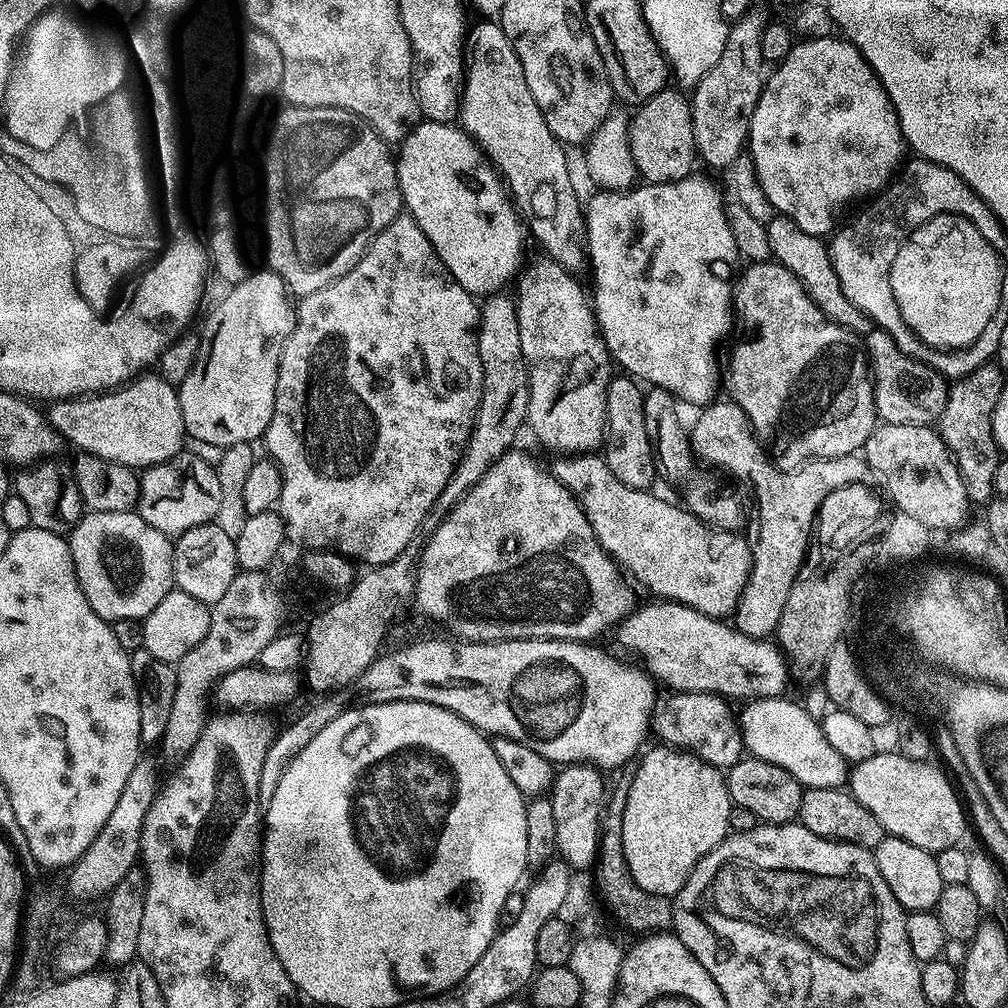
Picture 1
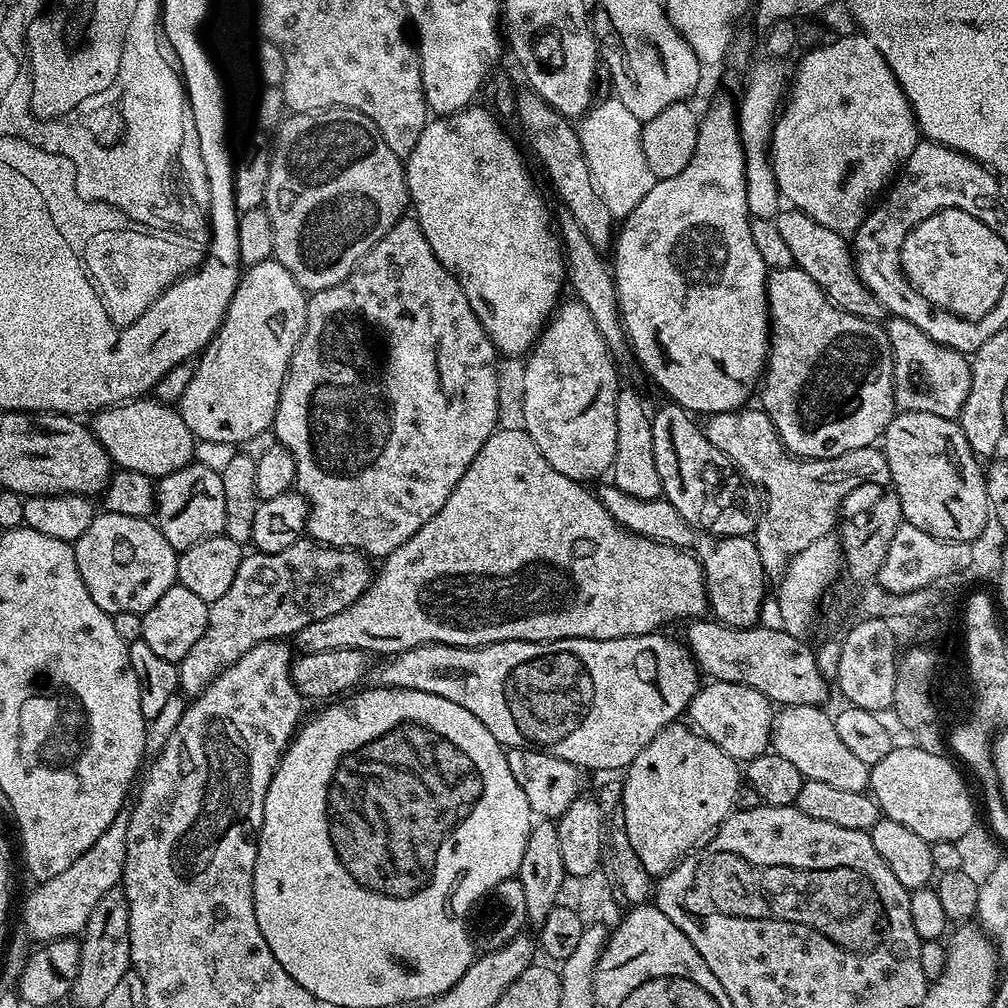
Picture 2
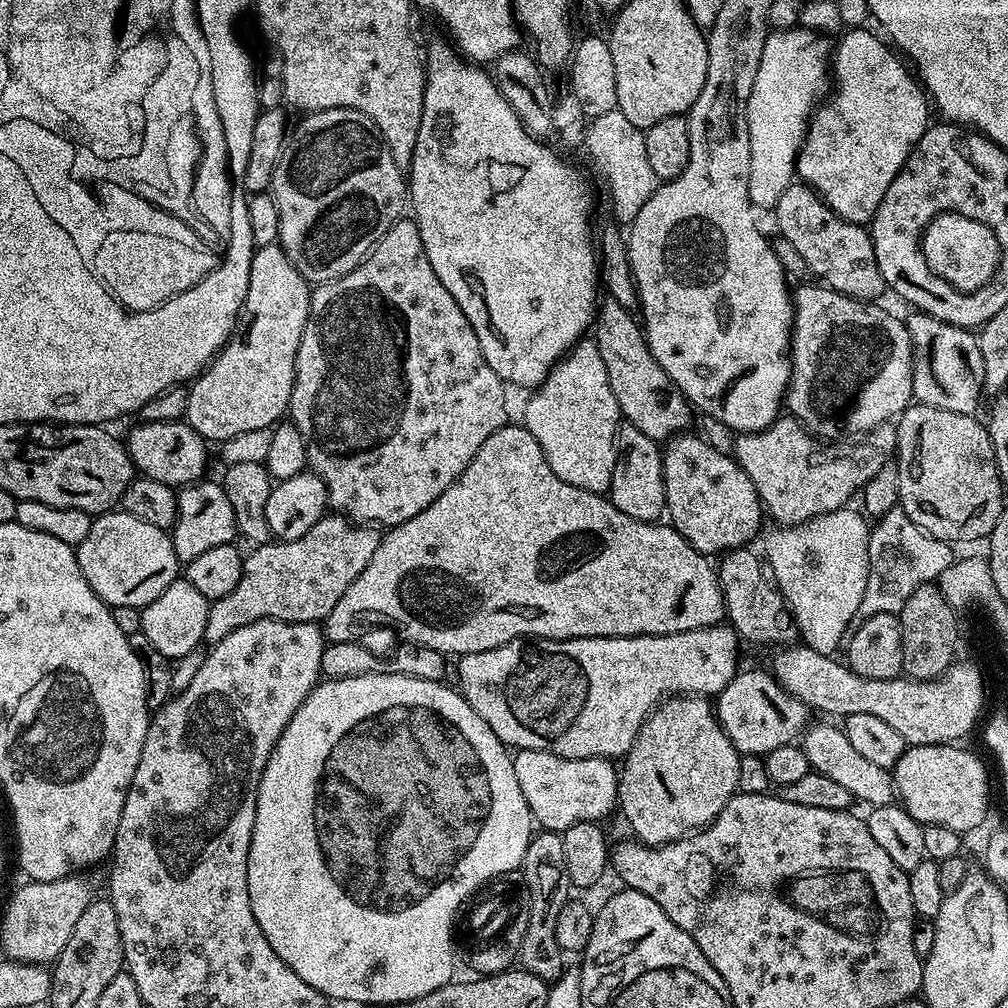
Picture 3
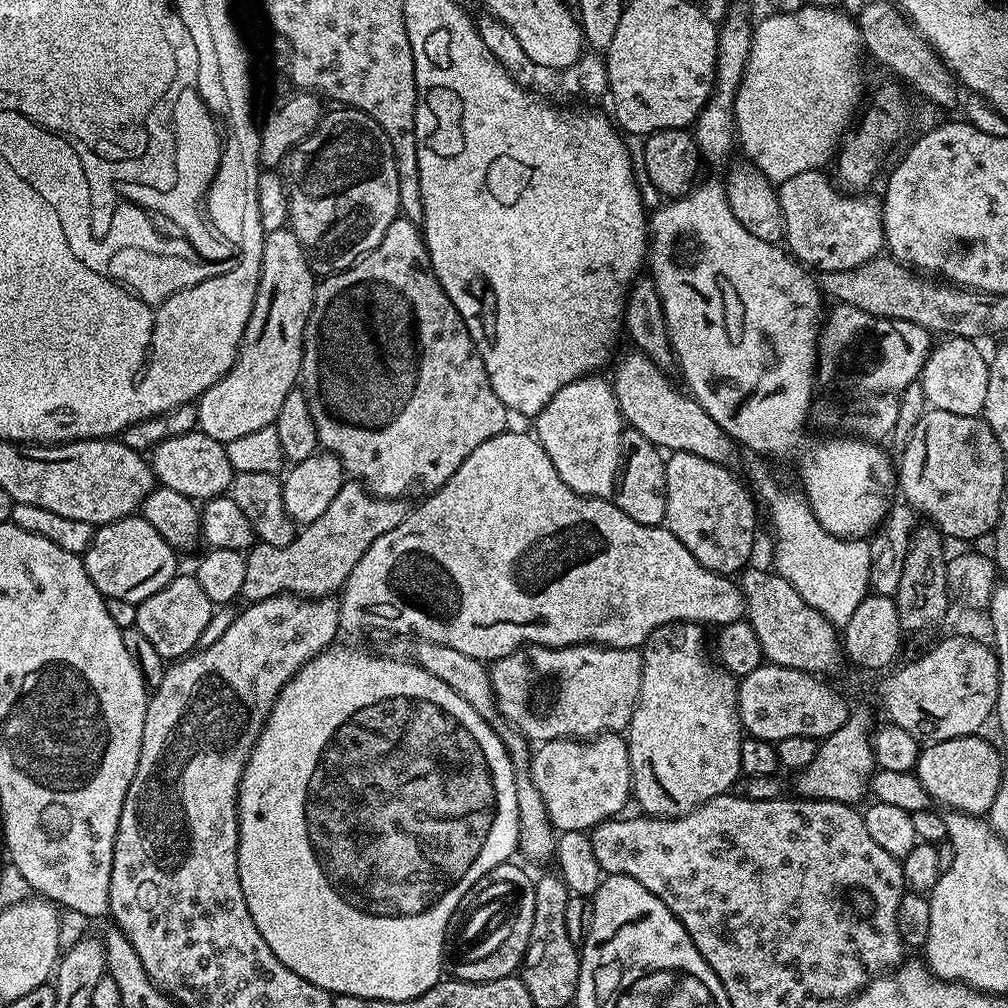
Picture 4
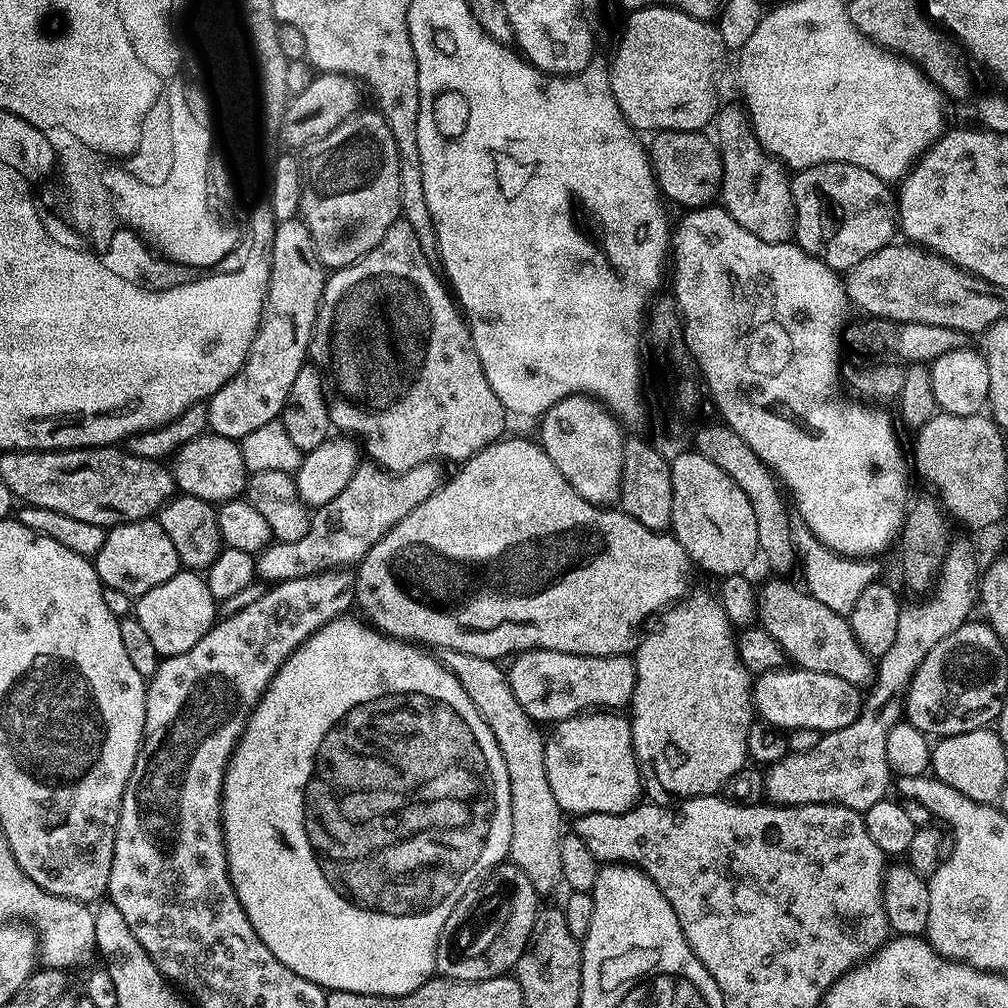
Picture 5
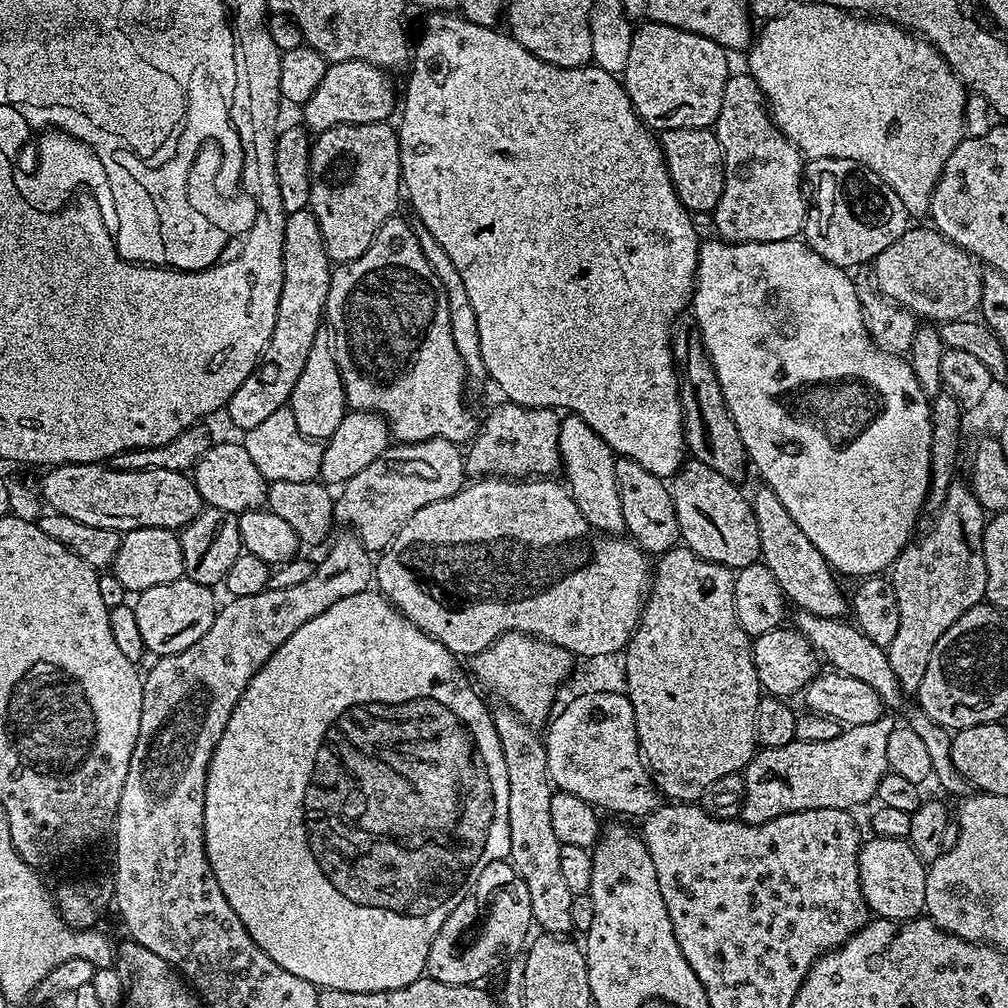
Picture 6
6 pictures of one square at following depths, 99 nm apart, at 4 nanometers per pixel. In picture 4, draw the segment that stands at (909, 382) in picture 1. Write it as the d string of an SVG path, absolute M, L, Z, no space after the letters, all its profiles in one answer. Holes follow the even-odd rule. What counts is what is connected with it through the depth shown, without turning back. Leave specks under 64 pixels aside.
M961 336L944 338L933 347L926 366L920 371L919 386L932 408L946 410L950 414L980 416L986 402L986 378L988 361L985 353L980 353L975 343Z

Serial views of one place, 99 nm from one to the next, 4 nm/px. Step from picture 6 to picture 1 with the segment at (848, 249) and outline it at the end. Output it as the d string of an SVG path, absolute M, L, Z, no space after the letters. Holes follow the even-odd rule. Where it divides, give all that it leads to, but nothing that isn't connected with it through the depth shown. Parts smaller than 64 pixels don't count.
M779 214L773 215L770 223L767 224L767 230L772 251L771 259L786 270L790 270L790 274L794 274L798 282L802 282L806 294L810 294L810 298L816 303L818 310L826 314L826 318L838 322L838 326L857 334L867 334L872 331L874 325L871 318L858 306L854 306L854 302L850 302L846 294L842 294L838 274L834 274L829 245L821 237L806 234L805 230L800 230L790 217Z

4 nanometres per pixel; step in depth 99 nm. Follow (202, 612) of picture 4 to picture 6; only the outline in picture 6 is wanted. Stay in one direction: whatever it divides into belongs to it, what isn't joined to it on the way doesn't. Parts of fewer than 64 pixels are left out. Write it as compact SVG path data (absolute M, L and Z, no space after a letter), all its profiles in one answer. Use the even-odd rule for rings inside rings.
M187 578L166 582L166 586L150 586L150 590L135 597L134 607L142 642L153 657L173 656L198 642L214 622L218 611L216 596L211 587Z

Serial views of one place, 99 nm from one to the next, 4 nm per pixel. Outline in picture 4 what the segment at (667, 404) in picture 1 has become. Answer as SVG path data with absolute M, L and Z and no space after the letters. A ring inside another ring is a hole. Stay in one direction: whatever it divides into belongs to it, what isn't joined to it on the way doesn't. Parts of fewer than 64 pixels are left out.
M673 452L666 460L664 524L706 570L722 576L743 573L756 548L758 504L745 481L732 471L731 467L698 458L698 454Z

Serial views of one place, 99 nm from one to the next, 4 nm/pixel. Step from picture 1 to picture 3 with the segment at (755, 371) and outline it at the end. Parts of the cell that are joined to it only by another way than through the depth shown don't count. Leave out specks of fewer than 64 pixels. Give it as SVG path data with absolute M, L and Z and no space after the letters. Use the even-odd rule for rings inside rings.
M804 282L797 288L800 289L795 289L792 297L792 373L786 393L787 411L813 436L824 442L856 438L880 424L899 418L913 399L912 339L907 323L899 320L894 313L879 308L879 303L843 296L820 282Z

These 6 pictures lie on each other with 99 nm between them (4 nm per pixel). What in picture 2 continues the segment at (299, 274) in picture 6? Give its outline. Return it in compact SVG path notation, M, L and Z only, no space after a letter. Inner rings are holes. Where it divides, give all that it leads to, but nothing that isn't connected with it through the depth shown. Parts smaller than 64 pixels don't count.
M276 259L258 262L258 266L244 268L234 298L226 310L220 329L199 353L195 361L194 378L182 394L178 411L197 441L226 442L241 446L254 434L271 429L284 380L288 376L290 358L298 346L306 326L308 296L298 286L294 274Z

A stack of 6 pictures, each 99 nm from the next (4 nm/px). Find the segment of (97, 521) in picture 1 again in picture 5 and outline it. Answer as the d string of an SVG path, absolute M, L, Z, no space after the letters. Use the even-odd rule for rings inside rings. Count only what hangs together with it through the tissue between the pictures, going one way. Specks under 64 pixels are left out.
M156 518L116 524L107 529L102 550L98 550L94 563L98 578L105 588L122 590L122 594L133 598L146 594L146 590L154 590L154 586L162 586L162 582L174 578L174 574L182 568L174 542L170 542L166 530L162 530Z

